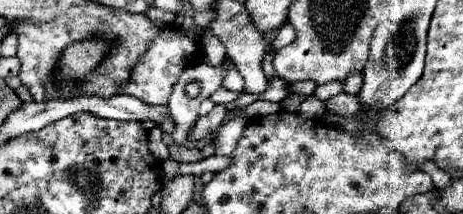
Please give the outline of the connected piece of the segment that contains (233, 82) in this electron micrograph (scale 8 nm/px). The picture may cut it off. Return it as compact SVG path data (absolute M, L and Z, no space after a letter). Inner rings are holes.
M233 63L227 67L225 79L223 79L223 87L231 89L231 91L243 91L243 79L241 79L241 73L235 69Z

